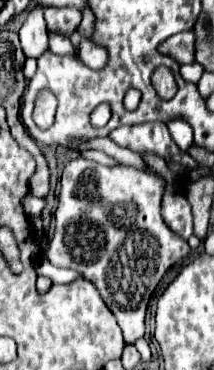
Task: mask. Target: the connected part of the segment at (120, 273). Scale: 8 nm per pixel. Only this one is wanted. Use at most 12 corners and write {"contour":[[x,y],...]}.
{"contour":[[74,158],[48,260],[144,336],[150,296],[190,254],[164,182]]}

